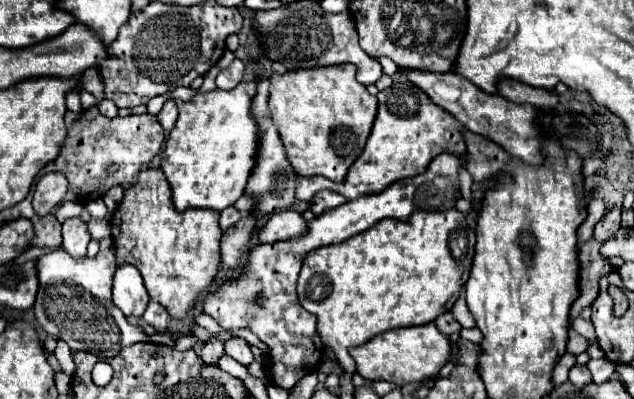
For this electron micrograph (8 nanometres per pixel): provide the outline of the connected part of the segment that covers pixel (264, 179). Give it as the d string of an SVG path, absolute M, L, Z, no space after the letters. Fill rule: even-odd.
M262 76L258 82L258 94L254 98L254 116L262 128L262 142L260 142L260 150L258 150L258 158L256 158L256 170L252 172L248 186L246 186L246 194L254 194L258 198L258 206L254 210L254 214L258 218L270 216L274 210L286 210L296 202L296 198L294 198L296 174L294 174L294 170L286 158L278 130L272 124L272 120L268 118L268 84L270 84L268 78Z

